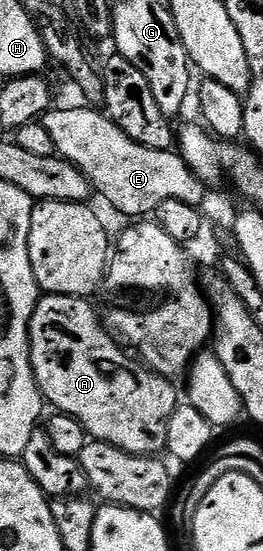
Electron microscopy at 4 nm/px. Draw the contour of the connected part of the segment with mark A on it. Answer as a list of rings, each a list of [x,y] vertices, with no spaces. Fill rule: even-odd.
[[[48,294],[35,305],[31,317],[31,367],[39,393],[50,405],[51,402],[55,405],[58,413],[73,416],[94,441],[108,442],[130,454],[162,455],[167,448],[171,414],[181,405],[180,391],[179,394],[175,391],[172,379],[155,373],[112,338],[103,327],[96,307],[89,303],[87,298]]]

